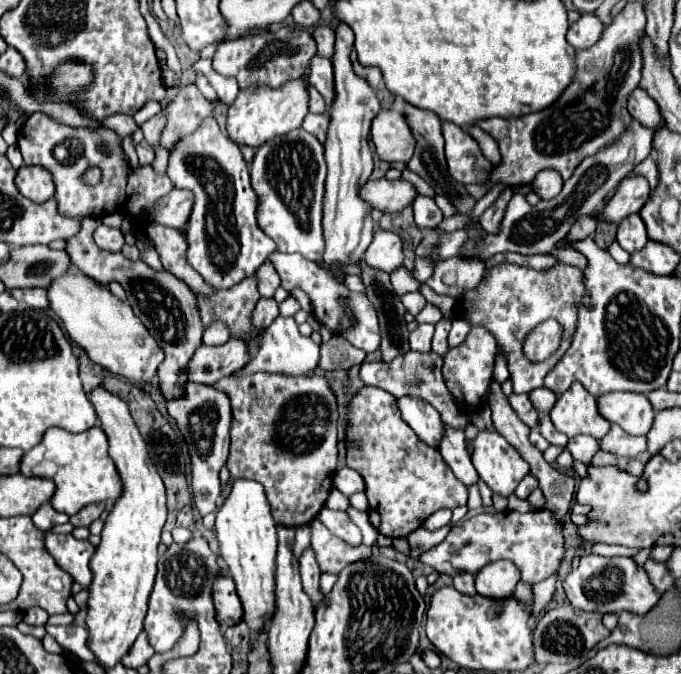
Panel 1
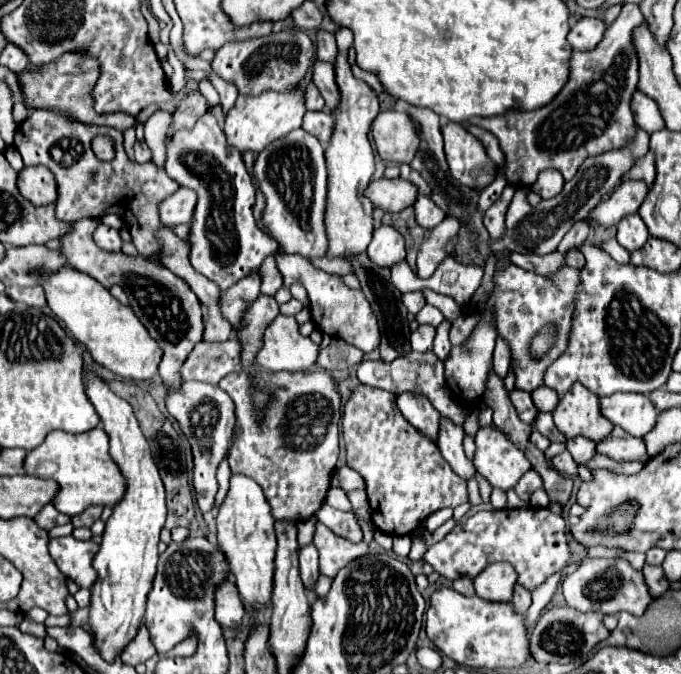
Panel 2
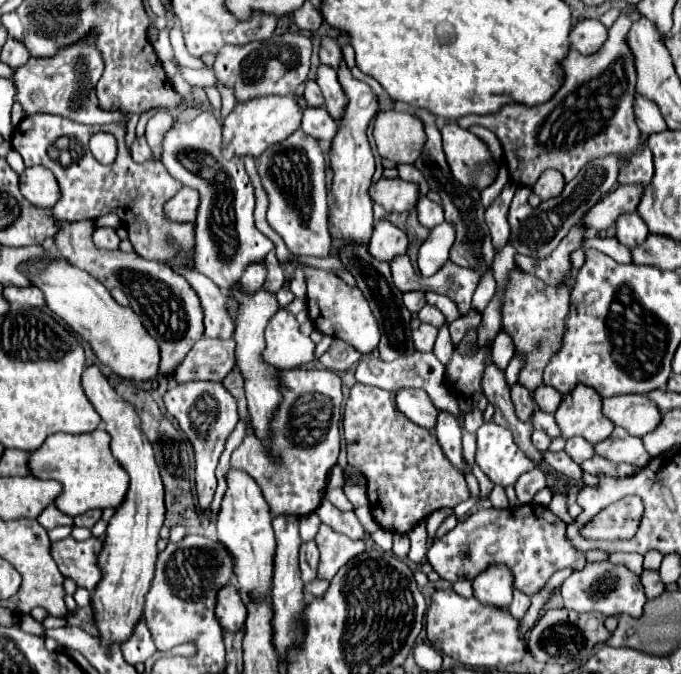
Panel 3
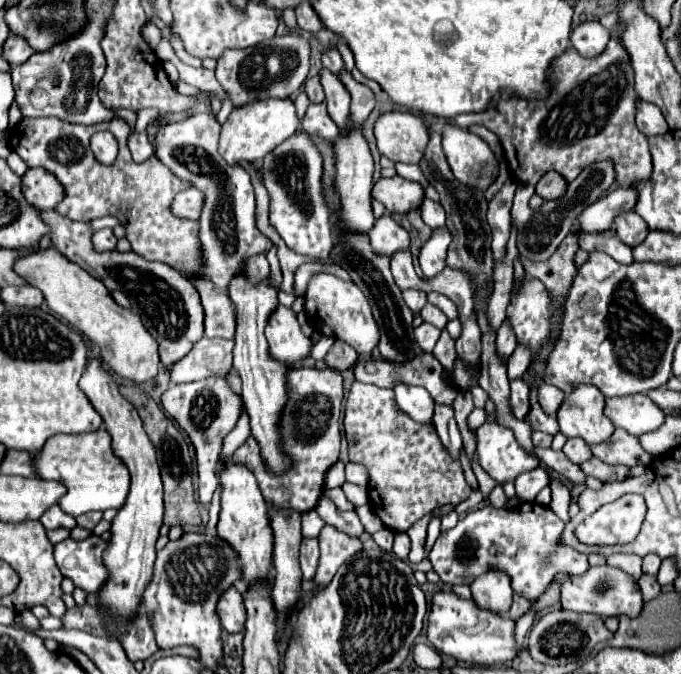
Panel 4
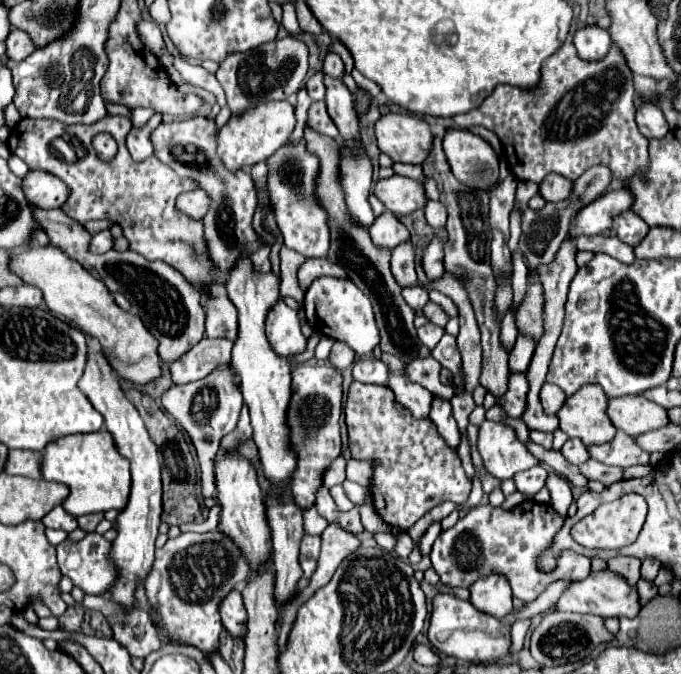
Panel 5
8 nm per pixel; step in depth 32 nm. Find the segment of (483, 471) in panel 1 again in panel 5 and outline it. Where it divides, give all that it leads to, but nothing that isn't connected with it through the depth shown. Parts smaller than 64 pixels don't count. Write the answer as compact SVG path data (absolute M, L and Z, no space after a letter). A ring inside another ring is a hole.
M484 420L478 430L478 452L484 468L498 480L514 478L514 474L538 466L534 458L518 440L512 428L502 422Z

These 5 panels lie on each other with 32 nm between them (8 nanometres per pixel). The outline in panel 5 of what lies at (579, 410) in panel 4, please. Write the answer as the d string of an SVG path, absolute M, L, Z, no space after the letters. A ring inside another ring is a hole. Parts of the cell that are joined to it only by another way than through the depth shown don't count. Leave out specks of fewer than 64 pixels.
M582 386L578 392L568 396L560 408L560 430L570 438L584 440L586 446L612 440L616 428L606 416L606 404L608 398L600 386Z

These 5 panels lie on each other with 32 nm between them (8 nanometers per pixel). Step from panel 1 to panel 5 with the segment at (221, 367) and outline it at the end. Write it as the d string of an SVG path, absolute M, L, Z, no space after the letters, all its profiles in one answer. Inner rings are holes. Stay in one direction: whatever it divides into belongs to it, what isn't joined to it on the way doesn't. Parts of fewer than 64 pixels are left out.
M202 338L192 350L188 350L180 360L170 364L170 374L174 384L186 384L202 380L222 364L230 364L232 340L224 338Z

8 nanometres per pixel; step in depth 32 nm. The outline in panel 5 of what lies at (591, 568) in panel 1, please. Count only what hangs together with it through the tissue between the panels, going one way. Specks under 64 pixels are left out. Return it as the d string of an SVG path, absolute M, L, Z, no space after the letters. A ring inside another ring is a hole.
M610 568L606 570L592 570L584 580L578 582L570 582L568 590L560 596L558 610L564 612L580 612L580 614L596 614L602 618L620 618L620 616L628 616L634 618L640 612L640 598L638 598L638 588L630 586L622 574L612 572Z

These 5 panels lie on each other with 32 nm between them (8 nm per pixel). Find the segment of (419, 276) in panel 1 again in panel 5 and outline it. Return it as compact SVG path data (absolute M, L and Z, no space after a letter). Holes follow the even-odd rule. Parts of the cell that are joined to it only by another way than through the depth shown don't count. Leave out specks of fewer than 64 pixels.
M438 234L434 236L434 240L430 240L428 248L424 248L424 256L422 256L422 268L428 276L428 280L436 280L442 276L444 272L444 244L448 242L448 238L440 238Z

